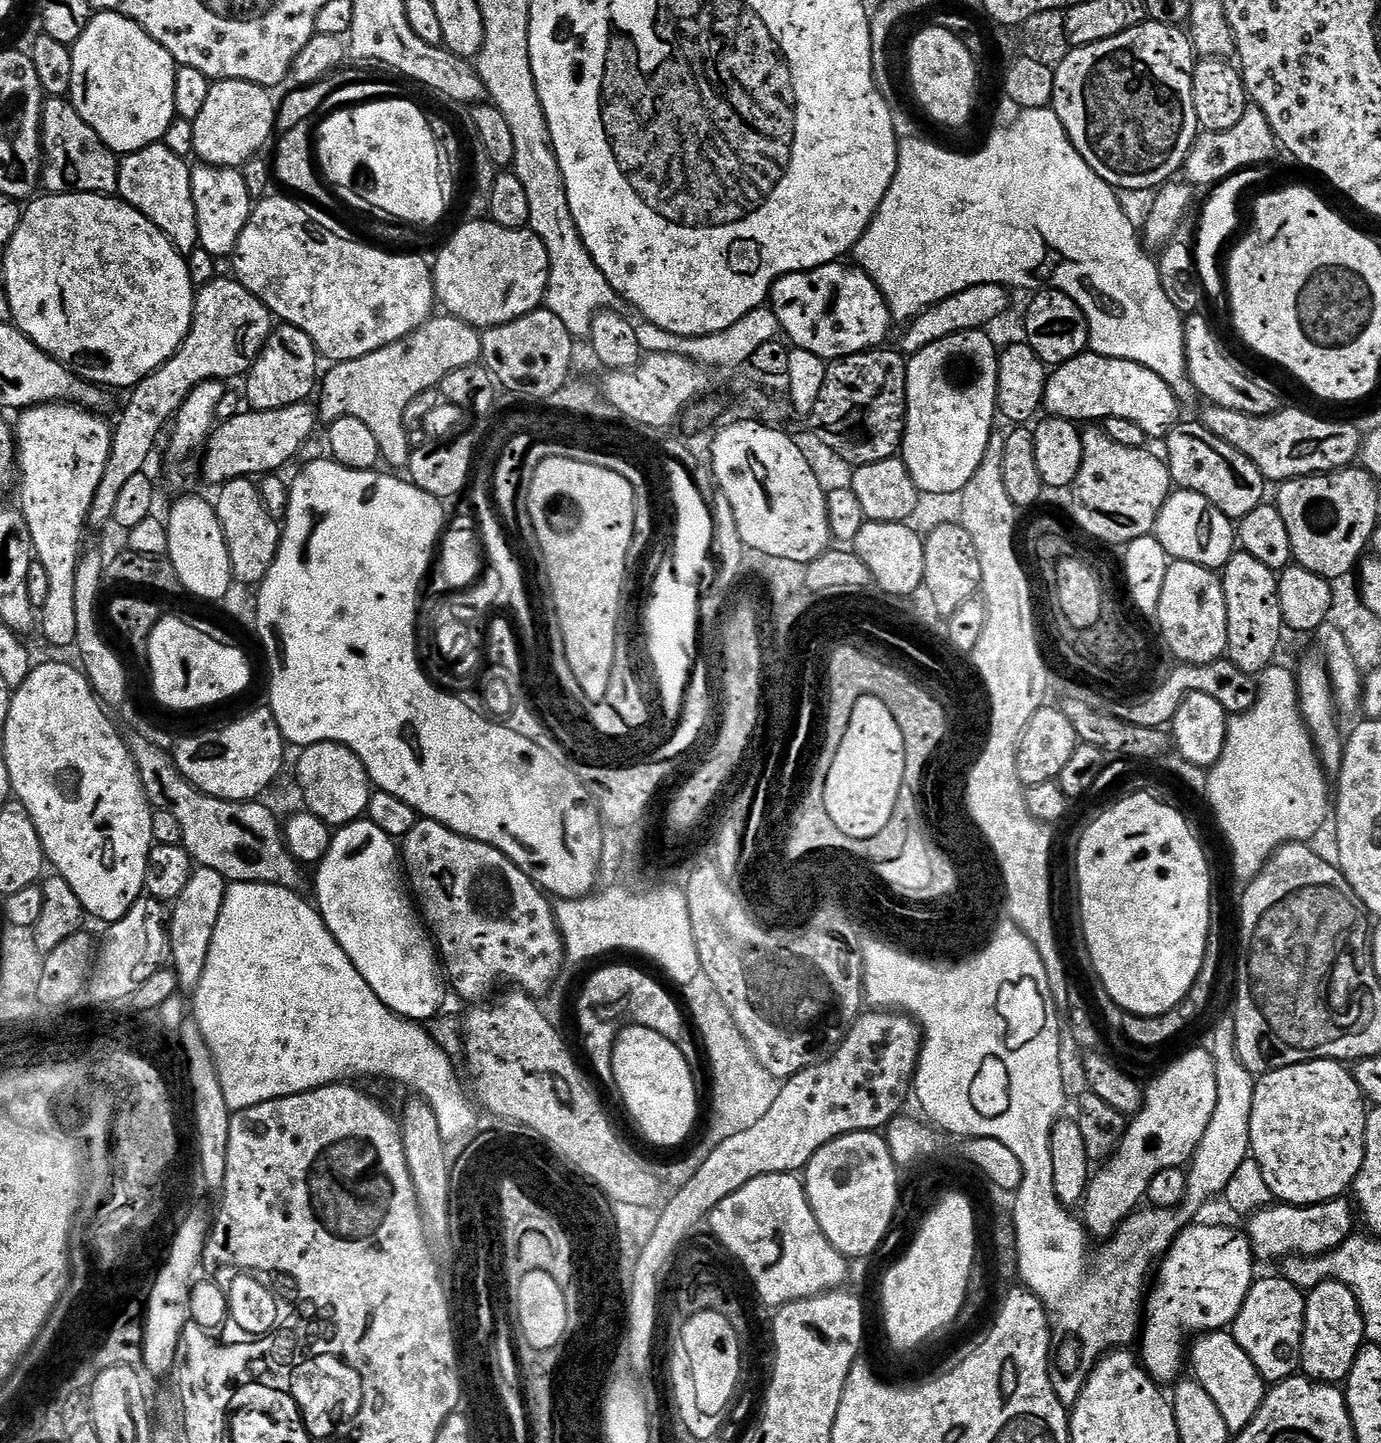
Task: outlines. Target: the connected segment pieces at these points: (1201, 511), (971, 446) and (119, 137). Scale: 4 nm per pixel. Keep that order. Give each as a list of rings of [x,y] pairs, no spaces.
[[[1176,490],[1168,495],[1156,518],[1154,535],[1172,560],[1194,562],[1213,570],[1223,569],[1234,551],[1233,521],[1216,511],[1208,499],[1197,492]]]
[[[971,328],[965,332],[950,334],[950,338],[942,338],[938,342],[930,342],[930,346],[926,346],[926,350],[911,353],[910,359],[907,361],[907,372],[905,374],[906,410],[903,415],[904,437],[898,452],[903,459],[904,466],[908,471],[917,492],[921,494],[927,494],[927,492],[929,492],[932,496],[948,496],[951,492],[953,492],[953,494],[959,494],[966,484],[974,478],[977,470],[980,469],[981,462],[986,459],[987,452],[984,451],[988,448],[988,435],[992,432],[992,419],[997,419],[998,416],[996,390],[998,388],[999,365],[1000,358],[998,355],[998,348],[991,338],[989,338],[987,331],[979,328]]]
[[[96,12],[86,30],[71,45],[74,78],[70,99],[78,114],[98,134],[98,138],[111,152],[127,154],[137,152],[164,139],[170,122],[177,119],[174,106],[174,78],[178,67],[176,60],[136,20],[117,12]]]

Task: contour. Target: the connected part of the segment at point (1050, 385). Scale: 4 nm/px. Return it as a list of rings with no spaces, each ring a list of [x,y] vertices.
[[[1085,350],[1065,364],[1057,364],[1051,369],[1044,382],[1044,398],[1042,408],[1048,416],[1057,416],[1063,420],[1081,422],[1103,422],[1109,418],[1126,418],[1126,422],[1134,422],[1142,426],[1145,437],[1167,437],[1168,432],[1178,422],[1176,416],[1180,408],[1176,405],[1177,393],[1154,370],[1144,368],[1138,362],[1130,362],[1122,358],[1110,358],[1098,355],[1091,350]]]

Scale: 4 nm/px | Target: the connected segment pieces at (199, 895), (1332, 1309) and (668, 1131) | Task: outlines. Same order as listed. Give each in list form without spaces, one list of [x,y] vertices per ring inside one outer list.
[[[209,867],[193,869],[192,876],[182,893],[172,902],[172,914],[168,916],[168,939],[170,940],[170,962],[176,975],[178,988],[186,992],[195,991],[209,956],[209,944],[213,940],[213,928],[228,889],[228,881]]]
[[[1327,1280],[1307,1293],[1304,1301],[1304,1337],[1300,1368],[1309,1380],[1339,1385],[1347,1381],[1354,1358],[1365,1347],[1364,1319],[1352,1292],[1342,1282]]]
[[[629,1024],[617,1031],[610,1053],[612,1080],[640,1132],[660,1148],[676,1148],[696,1124],[696,1080],[681,1045],[649,1028]]]

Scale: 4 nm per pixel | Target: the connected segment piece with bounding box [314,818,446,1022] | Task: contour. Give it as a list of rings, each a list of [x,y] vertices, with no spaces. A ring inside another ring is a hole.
[[[367,818],[339,825],[333,831],[332,841],[324,857],[315,865],[314,872],[315,907],[330,934],[339,942],[342,950],[346,950],[350,962],[354,962],[358,974],[366,978],[370,990],[374,990],[381,1002],[404,1020],[428,1022],[424,1020],[430,1019],[444,1004],[446,984],[438,963],[438,949],[410,899],[410,892],[402,875],[402,856],[398,851],[397,841],[378,830],[378,826],[374,826],[374,822]]]

